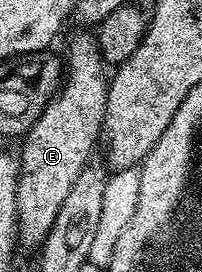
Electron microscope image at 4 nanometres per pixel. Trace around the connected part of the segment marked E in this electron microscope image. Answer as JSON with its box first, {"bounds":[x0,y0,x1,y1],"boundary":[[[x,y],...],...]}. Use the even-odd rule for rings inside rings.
{"bounds":[18,35,109,249],"boundary":[[[95,35],[76,36],[68,44],[68,60],[66,56],[66,75],[59,92],[44,107],[38,122],[23,137],[24,149],[18,152],[20,161],[20,177],[18,178],[18,240],[21,245],[35,249],[43,244],[50,234],[50,226],[54,226],[54,218],[58,218],[58,210],[62,210],[62,202],[66,202],[66,194],[70,194],[78,174],[82,174],[84,165],[93,159],[92,151],[97,151],[98,141],[104,131],[104,115],[108,101],[109,77],[104,76],[106,65],[100,55]]]}

